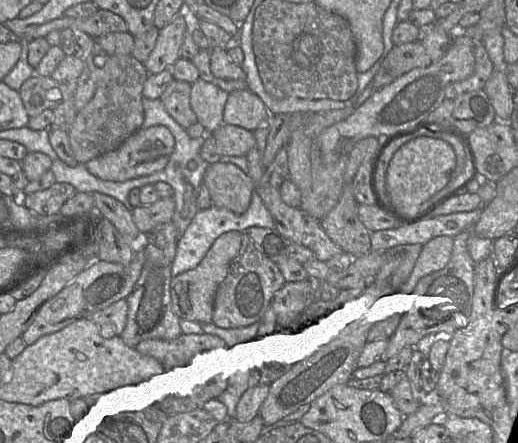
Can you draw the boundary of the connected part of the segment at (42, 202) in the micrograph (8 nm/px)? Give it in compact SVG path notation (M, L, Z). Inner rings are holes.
M55 182L48 189L25 195L24 206L42 216L56 214L76 192L69 183Z

